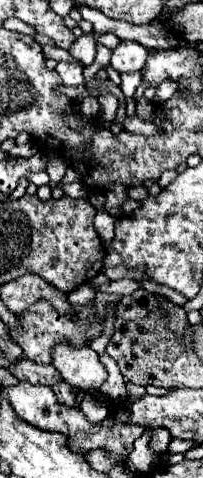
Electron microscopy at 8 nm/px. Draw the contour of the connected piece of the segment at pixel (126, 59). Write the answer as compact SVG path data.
M124 40L118 44L118 48L112 52L112 68L120 74L124 72L138 72L142 70L142 64L146 64L148 50L136 42Z

